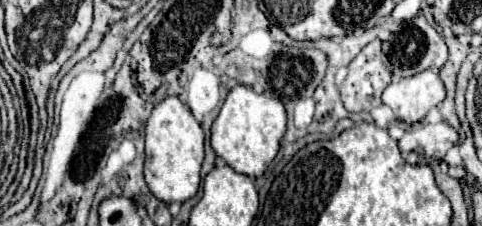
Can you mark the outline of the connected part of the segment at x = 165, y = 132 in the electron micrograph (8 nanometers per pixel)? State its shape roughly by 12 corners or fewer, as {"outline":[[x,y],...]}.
{"outline":[[177,97],[145,123],[145,183],[163,203],[199,189],[203,129]]}

